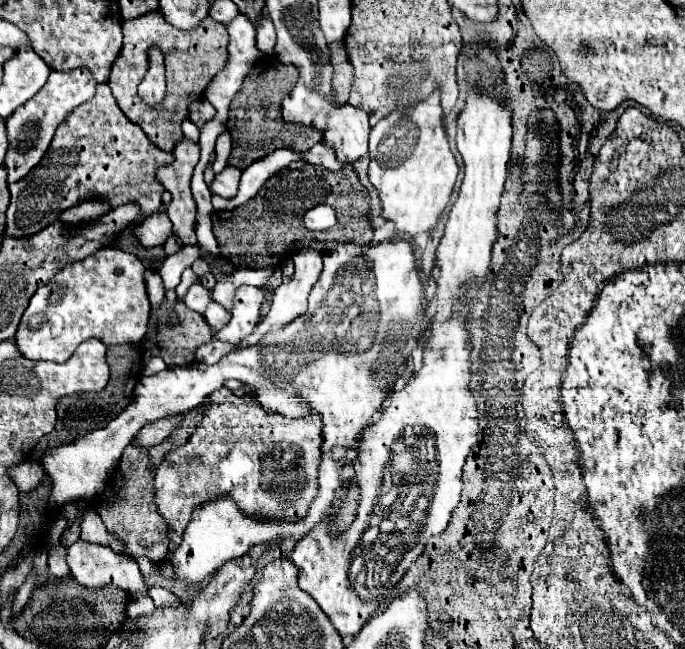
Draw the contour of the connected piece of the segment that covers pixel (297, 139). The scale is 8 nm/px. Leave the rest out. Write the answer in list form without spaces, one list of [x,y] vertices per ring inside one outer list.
[[[271,56],[265,62],[257,62],[255,68],[247,74],[241,90],[231,102],[227,122],[227,132],[231,134],[229,158],[239,158],[237,162],[233,162],[237,168],[245,170],[257,158],[267,156],[275,148],[289,146],[297,150],[309,150],[313,144],[321,142],[321,132],[317,132],[317,128],[285,122],[281,116],[281,104],[285,100],[285,92],[289,94],[293,84],[297,84],[297,76],[299,76],[297,66],[283,64],[281,60],[277,60],[277,56]]]

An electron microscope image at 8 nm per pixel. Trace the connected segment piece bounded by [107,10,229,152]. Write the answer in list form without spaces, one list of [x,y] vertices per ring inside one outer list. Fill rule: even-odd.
[[[153,10],[135,20],[123,20],[123,50],[113,64],[109,86],[113,96],[123,110],[123,114],[137,124],[149,140],[163,152],[171,152],[175,144],[181,142],[181,122],[189,118],[189,106],[197,100],[205,98],[205,88],[211,78],[225,66],[227,62],[227,28],[225,24],[205,18],[197,28],[179,30],[173,28],[159,10]],[[149,48],[161,48],[165,56],[165,76],[167,76],[167,96],[159,108],[149,108],[137,96],[137,86],[149,70]]]

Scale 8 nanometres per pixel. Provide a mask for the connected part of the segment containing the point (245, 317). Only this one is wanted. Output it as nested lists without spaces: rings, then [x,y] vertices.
[[[239,286],[233,294],[231,322],[223,330],[219,330],[217,336],[225,342],[235,342],[241,336],[247,336],[249,332],[253,332],[265,302],[267,302],[265,290],[253,288],[253,286]]]

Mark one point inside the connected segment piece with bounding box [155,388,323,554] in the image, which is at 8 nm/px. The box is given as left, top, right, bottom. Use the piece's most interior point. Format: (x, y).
(275, 479)

